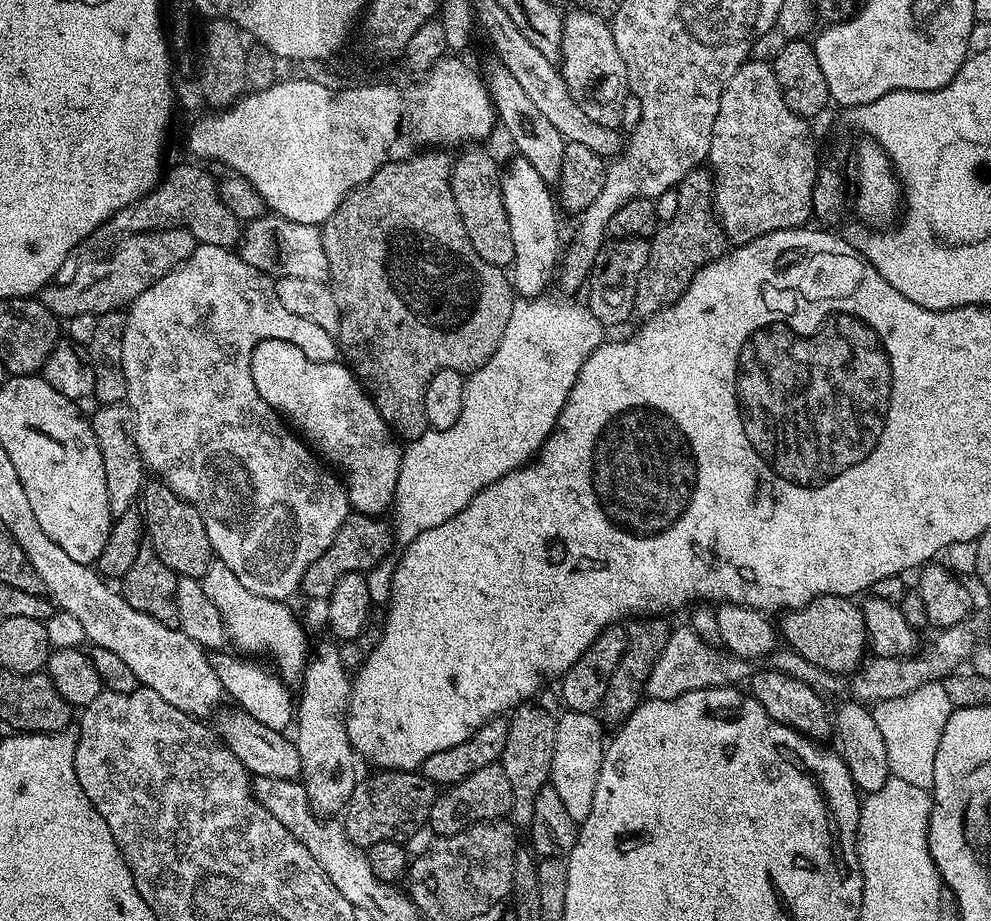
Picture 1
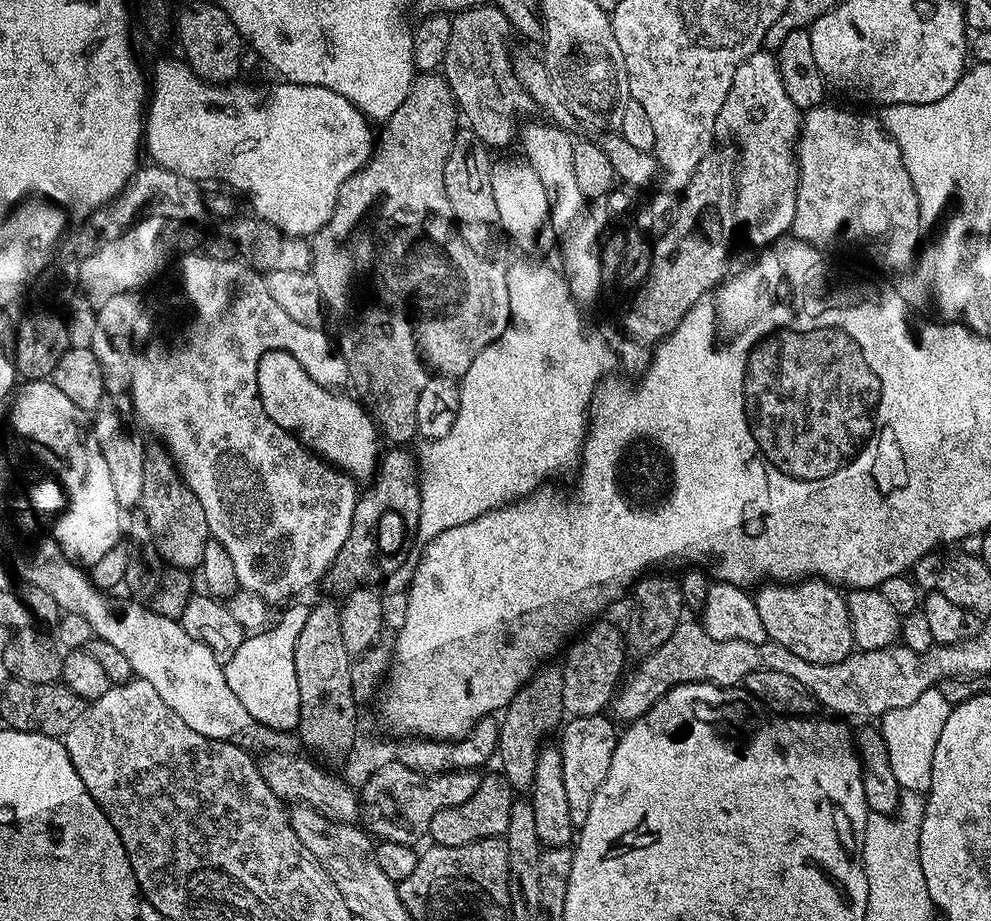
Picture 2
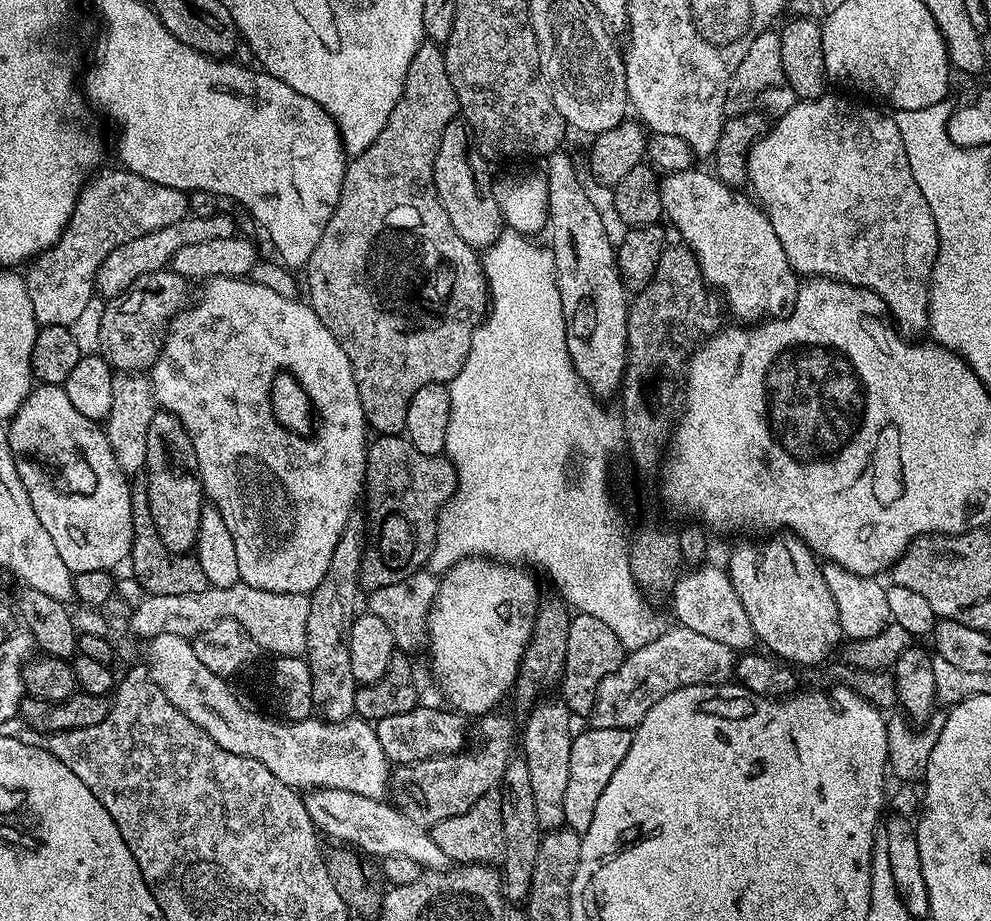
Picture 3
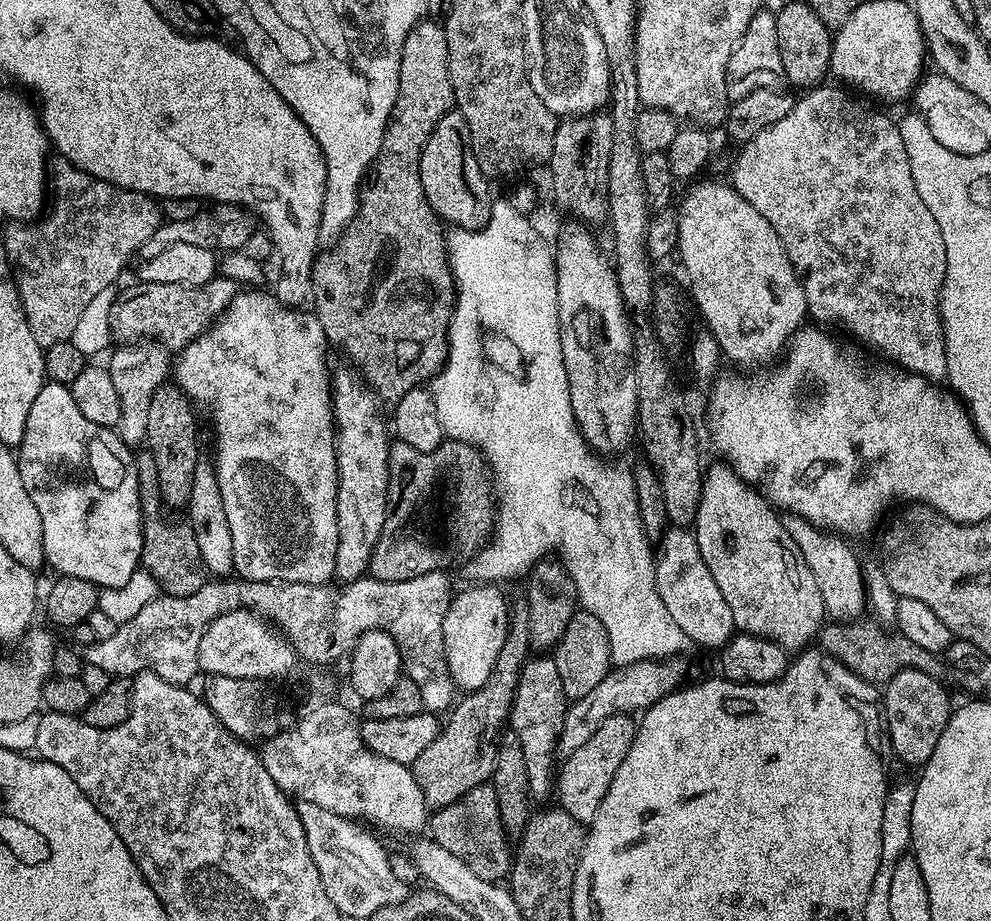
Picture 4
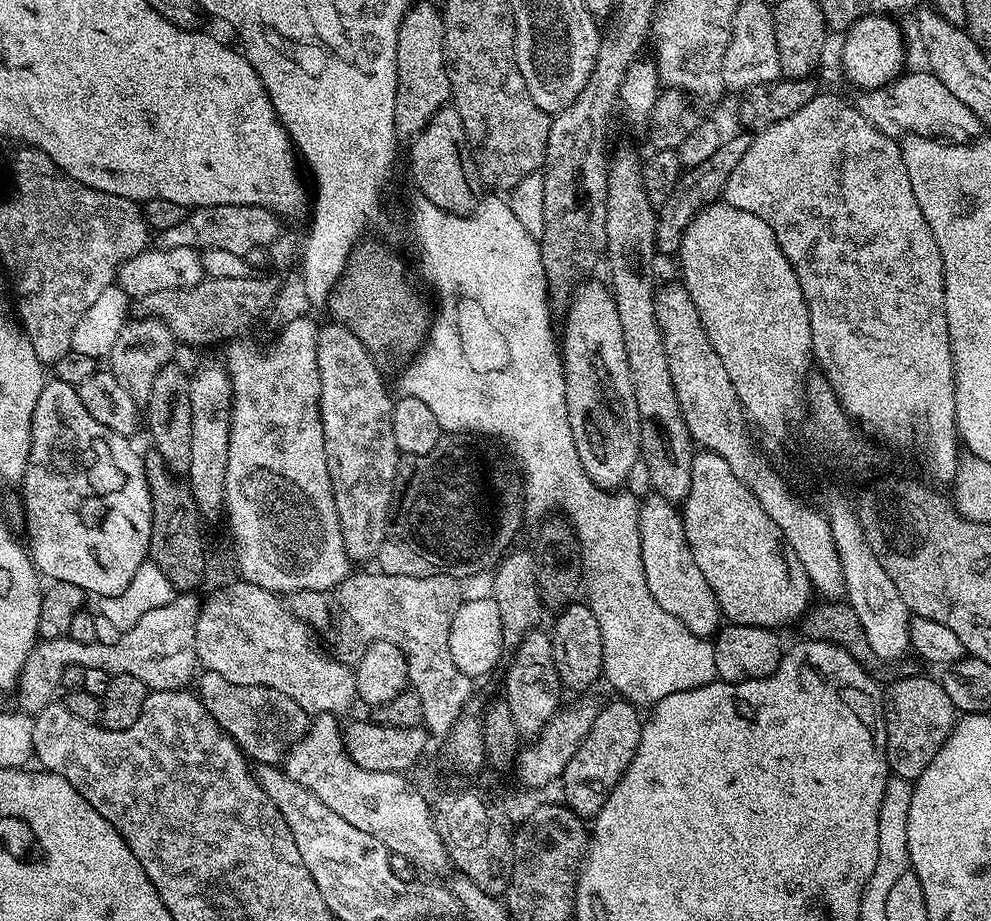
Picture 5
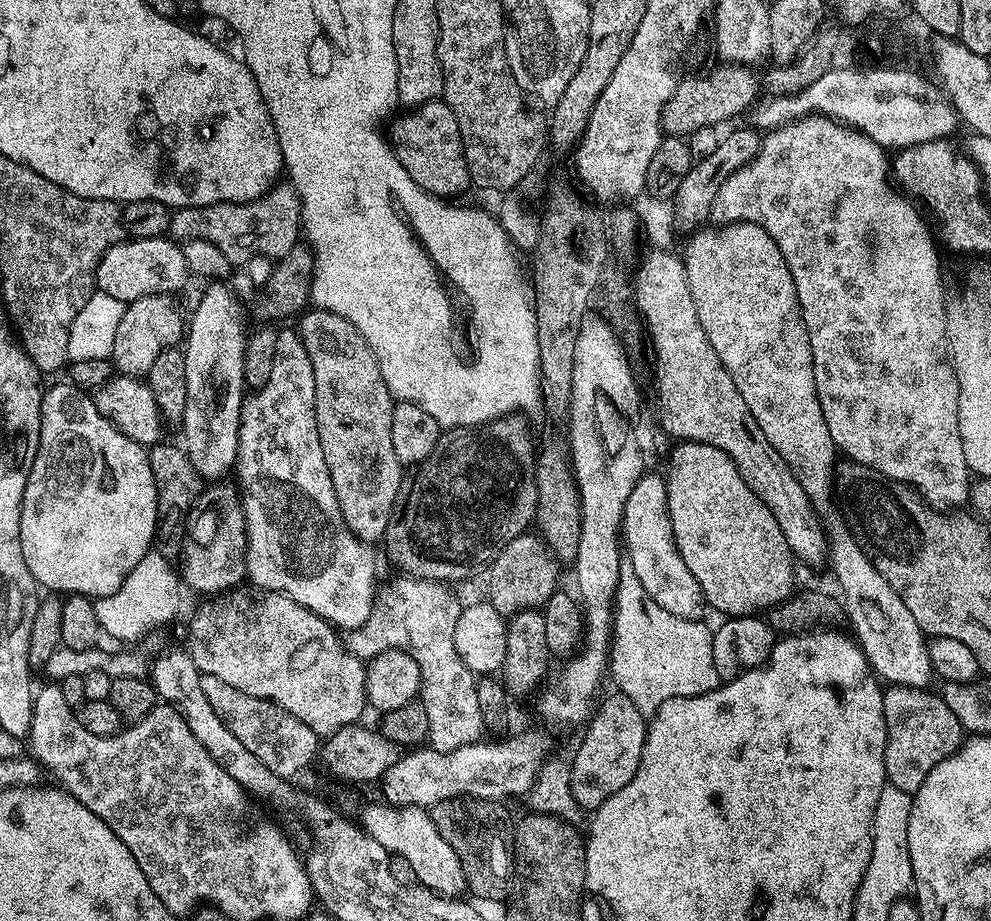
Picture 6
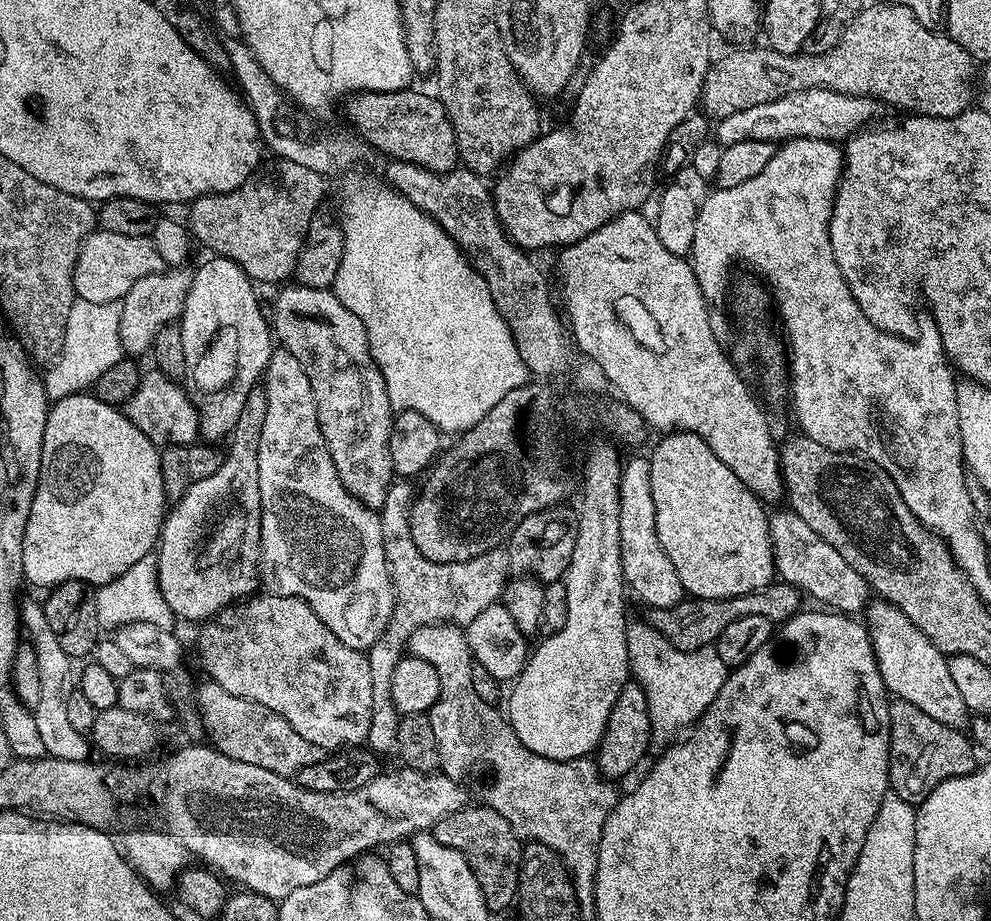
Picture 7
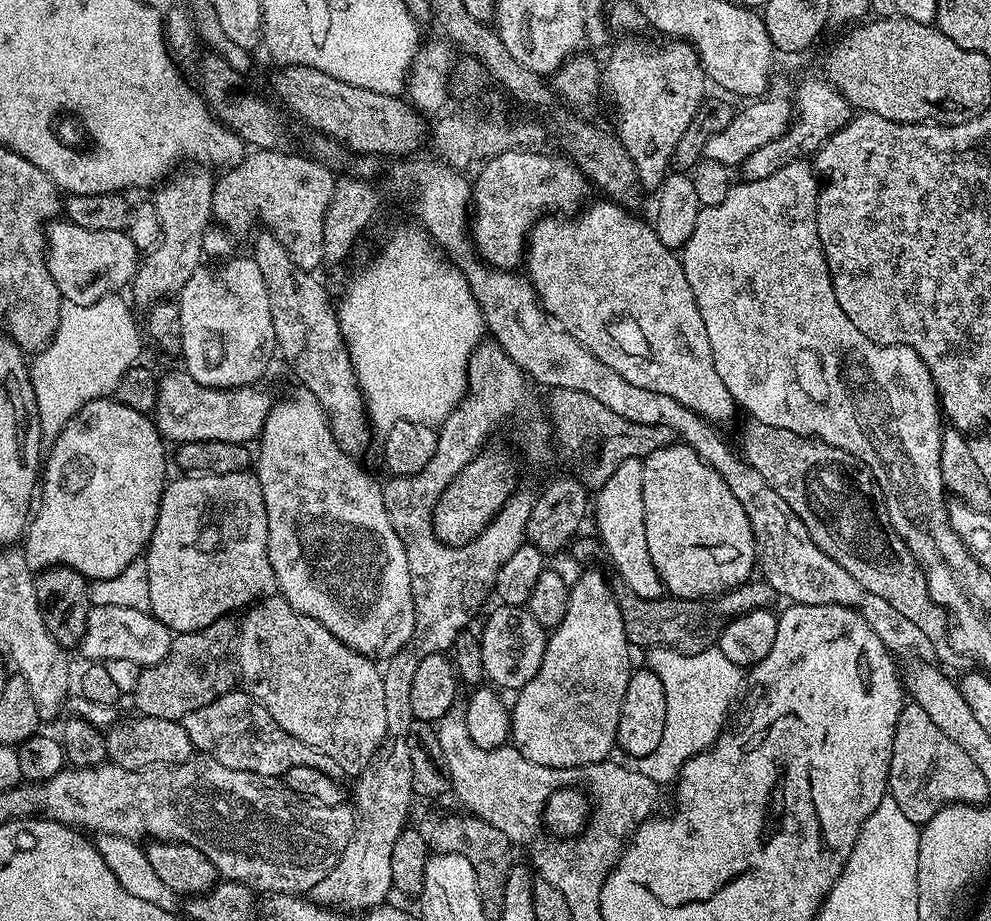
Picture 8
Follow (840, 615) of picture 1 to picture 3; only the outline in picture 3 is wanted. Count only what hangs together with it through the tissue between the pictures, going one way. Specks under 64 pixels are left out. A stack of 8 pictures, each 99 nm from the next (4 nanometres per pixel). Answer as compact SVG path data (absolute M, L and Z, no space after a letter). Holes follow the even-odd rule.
M791 534L773 536L776 537L765 544L738 545L728 556L728 578L738 594L738 602L742 602L742 607L750 618L750 626L754 626L757 641L761 645L765 644L763 647L771 655L793 665L820 664L835 650L836 643L838 648L842 640L838 608L834 606L834 598L826 587L823 567L818 563L817 557L809 552L803 540L798 540Z

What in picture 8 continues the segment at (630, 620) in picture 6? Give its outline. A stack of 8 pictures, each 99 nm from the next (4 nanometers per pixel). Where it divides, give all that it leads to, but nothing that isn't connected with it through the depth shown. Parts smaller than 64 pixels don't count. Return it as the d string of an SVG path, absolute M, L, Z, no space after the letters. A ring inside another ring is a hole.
M719 647L708 648L697 656L683 656L673 648L648 648L646 667L662 682L662 690L666 690L666 730L662 730L662 742L658 742L658 750L648 756L641 756L638 760L638 770L646 774L646 778L653 780L661 786L671 785L679 777L682 766L690 759L704 752L718 739L721 732L725 731L724 715L728 707L736 700L736 695L741 695L746 684L745 673L726 654L722 654Z

